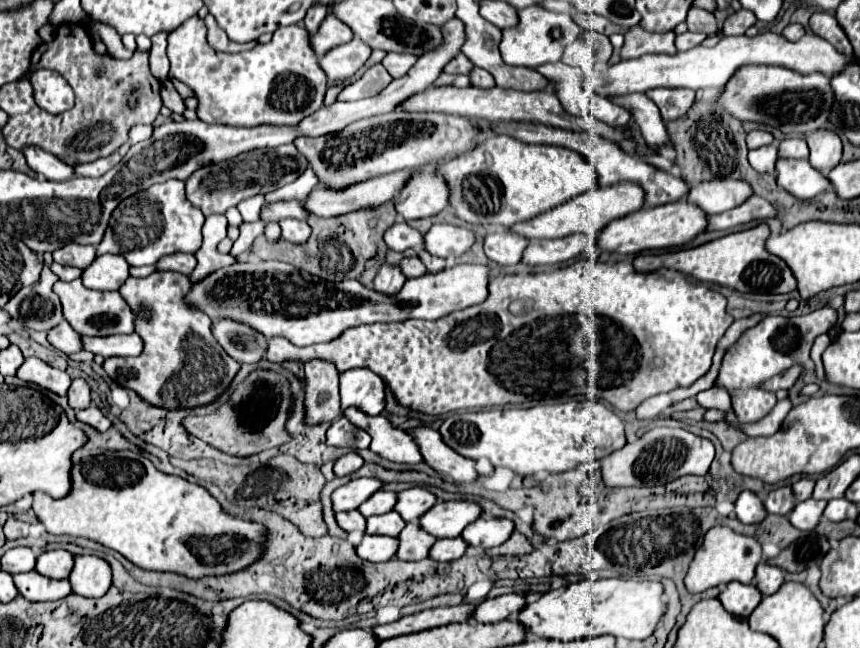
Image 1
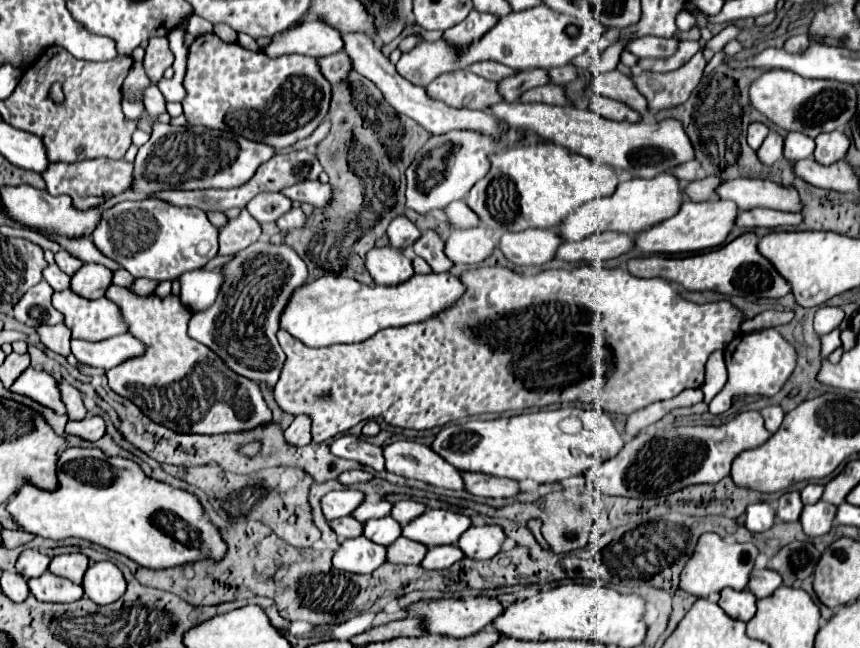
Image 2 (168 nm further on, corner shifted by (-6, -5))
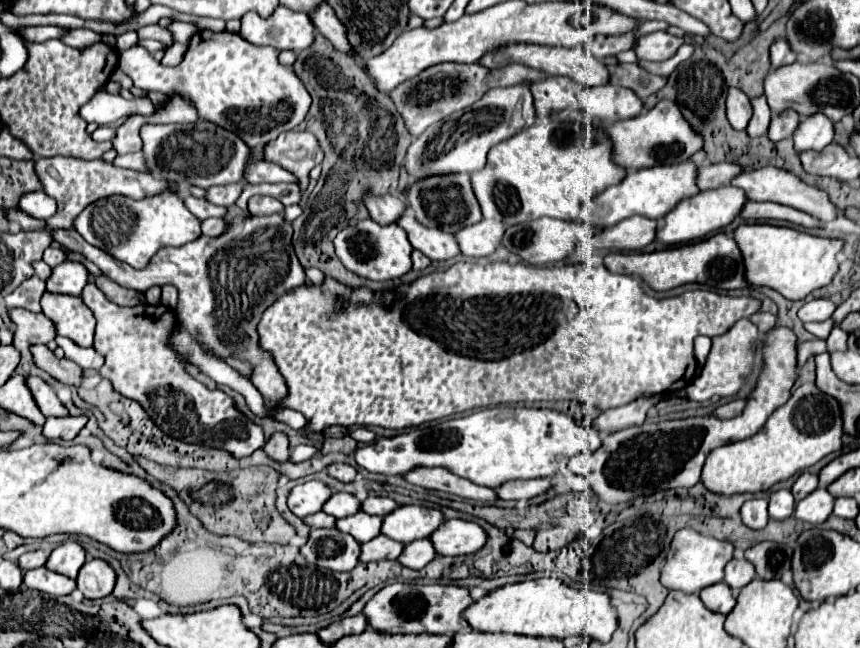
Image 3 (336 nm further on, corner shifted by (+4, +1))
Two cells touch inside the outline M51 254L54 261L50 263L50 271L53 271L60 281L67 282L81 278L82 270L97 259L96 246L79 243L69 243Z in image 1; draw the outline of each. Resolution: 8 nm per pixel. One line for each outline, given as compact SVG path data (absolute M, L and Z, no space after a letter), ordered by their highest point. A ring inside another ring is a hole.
M69 243L51 254L53 262L59 263L59 265L78 267L82 270L90 266L94 259L97 259L96 246L80 245L79 243Z
M50 263L50 271L58 277L60 281L73 281L73 279L81 278L82 269L69 265L59 265L59 263Z

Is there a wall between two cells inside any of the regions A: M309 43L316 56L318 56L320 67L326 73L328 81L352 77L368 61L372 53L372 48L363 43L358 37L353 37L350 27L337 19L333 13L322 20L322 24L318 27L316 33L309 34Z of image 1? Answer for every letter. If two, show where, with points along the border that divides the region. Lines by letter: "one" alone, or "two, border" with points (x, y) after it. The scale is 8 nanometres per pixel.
A: two, border (353, 38), (345, 43), (334, 46), (319, 58)

